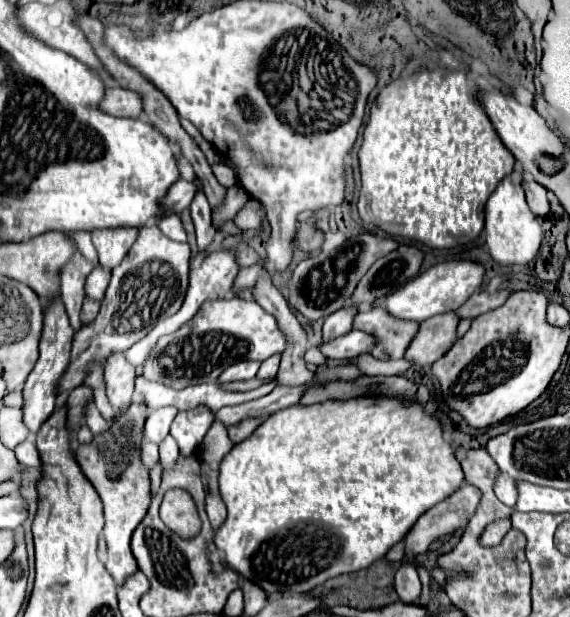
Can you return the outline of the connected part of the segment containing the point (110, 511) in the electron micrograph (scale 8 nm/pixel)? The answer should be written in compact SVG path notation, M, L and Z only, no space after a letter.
M131 402L119 416L115 416L107 432L95 434L89 444L79 444L75 450L77 462L81 464L85 476L91 480L95 490L99 492L105 508L105 528L103 528L107 540L105 566L117 584L123 584L123 580L137 570L129 542L131 534L135 532L135 528L139 526L151 504L149 468L141 462L145 418L147 418L147 406Z

